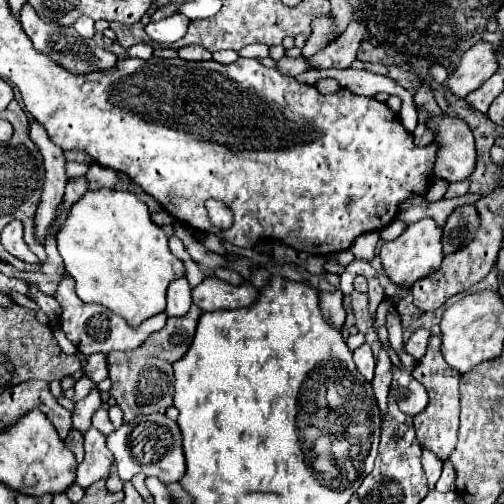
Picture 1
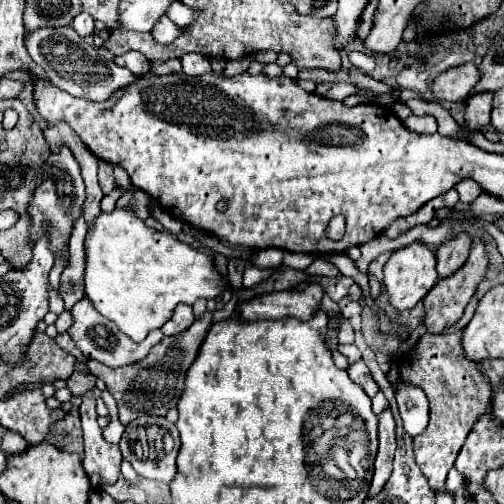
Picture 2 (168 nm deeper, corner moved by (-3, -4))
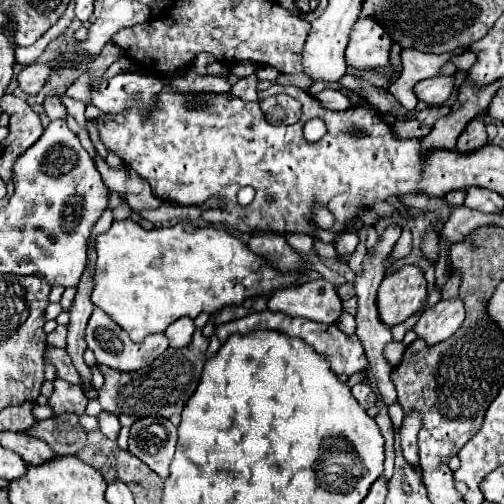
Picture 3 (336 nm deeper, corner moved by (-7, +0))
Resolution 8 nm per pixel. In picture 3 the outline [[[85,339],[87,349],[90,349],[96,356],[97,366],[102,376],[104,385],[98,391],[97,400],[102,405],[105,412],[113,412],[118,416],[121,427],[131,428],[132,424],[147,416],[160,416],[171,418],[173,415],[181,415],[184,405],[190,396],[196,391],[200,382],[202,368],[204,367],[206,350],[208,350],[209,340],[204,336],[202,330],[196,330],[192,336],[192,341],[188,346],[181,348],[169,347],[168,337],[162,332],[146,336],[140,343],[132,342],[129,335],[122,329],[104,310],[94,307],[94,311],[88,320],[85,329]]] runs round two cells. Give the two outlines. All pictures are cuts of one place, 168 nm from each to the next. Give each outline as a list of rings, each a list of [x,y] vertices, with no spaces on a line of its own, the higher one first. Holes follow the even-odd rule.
[[[94,307],[94,311],[92,311],[88,320],[85,329],[85,339],[87,349],[90,349],[96,356],[97,364],[104,364],[105,366],[110,366],[110,368],[125,372],[144,368],[144,366],[152,363],[153,359],[161,356],[169,348],[168,337],[162,332],[146,336],[140,343],[132,342],[126,331],[118,326],[104,310],[98,307]]]
[[[196,330],[188,346],[169,347],[152,363],[134,371],[122,371],[97,364],[96,369],[104,376],[104,385],[98,391],[97,400],[105,412],[118,416],[121,427],[131,428],[132,424],[147,416],[171,418],[181,415],[184,405],[196,391],[204,367],[209,340],[202,330]]]

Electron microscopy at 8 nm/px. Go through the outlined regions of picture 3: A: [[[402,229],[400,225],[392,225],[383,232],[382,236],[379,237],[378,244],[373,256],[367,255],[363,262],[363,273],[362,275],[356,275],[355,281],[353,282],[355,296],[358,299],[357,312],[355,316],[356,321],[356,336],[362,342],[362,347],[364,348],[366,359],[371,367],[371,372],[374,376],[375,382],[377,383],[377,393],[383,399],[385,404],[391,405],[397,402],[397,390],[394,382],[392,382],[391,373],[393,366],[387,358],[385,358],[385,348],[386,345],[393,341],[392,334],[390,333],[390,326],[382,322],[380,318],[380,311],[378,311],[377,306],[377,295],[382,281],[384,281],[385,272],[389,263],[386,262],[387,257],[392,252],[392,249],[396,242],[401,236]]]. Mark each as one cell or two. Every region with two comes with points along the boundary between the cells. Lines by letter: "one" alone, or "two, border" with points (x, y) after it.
A: one

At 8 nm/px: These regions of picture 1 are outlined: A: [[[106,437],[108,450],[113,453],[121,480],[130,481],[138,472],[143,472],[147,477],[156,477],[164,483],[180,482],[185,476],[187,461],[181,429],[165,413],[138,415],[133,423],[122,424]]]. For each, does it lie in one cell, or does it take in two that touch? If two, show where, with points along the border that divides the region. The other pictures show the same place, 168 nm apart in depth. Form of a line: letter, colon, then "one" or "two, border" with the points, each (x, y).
A: one

